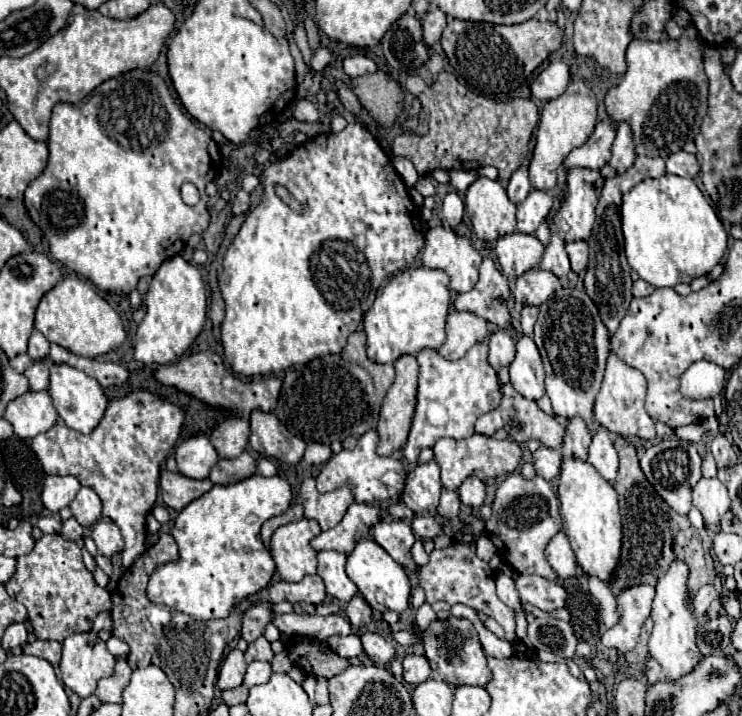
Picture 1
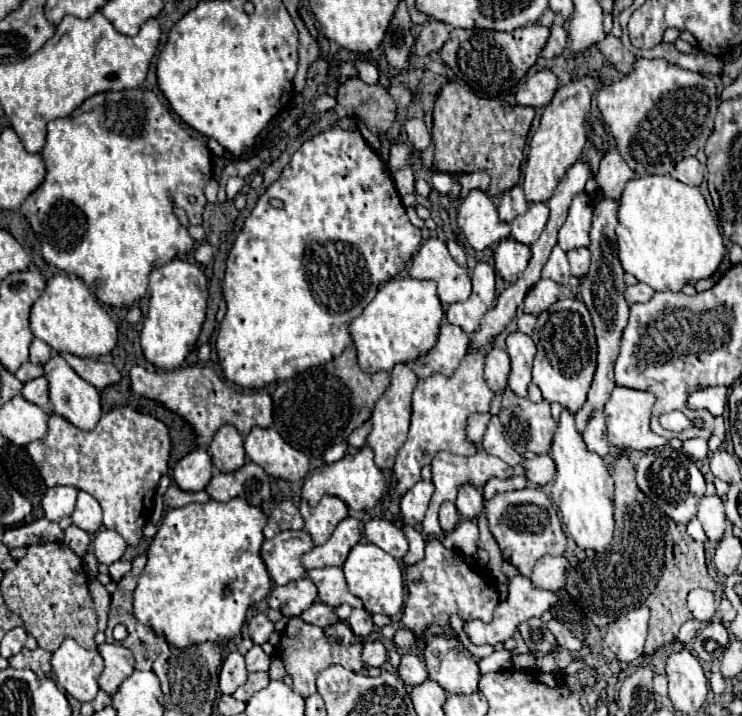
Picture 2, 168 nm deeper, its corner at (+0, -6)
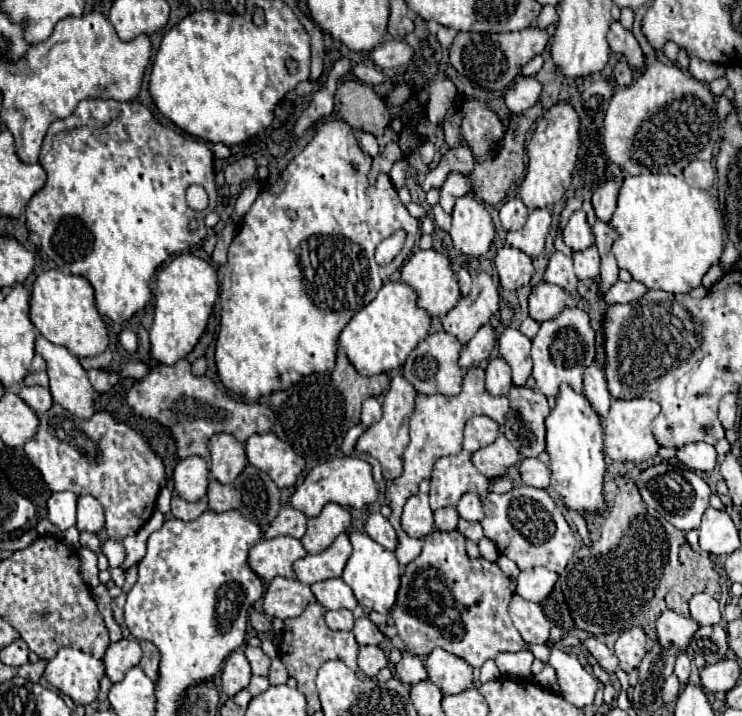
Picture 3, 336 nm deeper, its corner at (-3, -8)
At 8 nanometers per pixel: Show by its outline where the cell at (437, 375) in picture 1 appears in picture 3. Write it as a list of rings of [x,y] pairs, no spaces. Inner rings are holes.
[[[476,366],[466,372],[464,382],[462,382],[462,392],[458,396],[444,398],[444,396],[436,394],[436,396],[418,396],[416,398],[416,408],[410,418],[410,442],[404,450],[404,472],[396,480],[392,480],[388,486],[388,500],[390,500],[390,508],[392,508],[390,524],[394,526],[394,530],[398,534],[398,546],[396,546],[394,554],[402,566],[410,564],[422,550],[422,540],[408,538],[408,534],[400,526],[400,514],[402,514],[406,500],[410,496],[418,494],[418,484],[422,480],[430,478],[432,466],[438,458],[452,456],[462,450],[462,426],[466,424],[468,418],[490,416],[494,422],[504,424],[506,412],[508,412],[508,398],[490,396],[484,388],[484,370],[476,368]]]

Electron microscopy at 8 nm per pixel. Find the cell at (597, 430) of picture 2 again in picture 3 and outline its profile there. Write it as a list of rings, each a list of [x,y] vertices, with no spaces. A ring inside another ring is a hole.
[[[594,360],[584,370],[584,394],[592,402],[594,410],[600,414],[600,420],[604,420],[604,416],[608,414],[608,406],[610,406],[610,394],[606,388],[604,370],[600,368],[598,360]]]

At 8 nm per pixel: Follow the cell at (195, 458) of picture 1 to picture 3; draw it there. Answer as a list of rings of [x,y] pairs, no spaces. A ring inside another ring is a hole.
[[[190,456],[190,458],[180,460],[172,476],[178,496],[184,498],[186,502],[202,500],[208,488],[208,474],[210,474],[208,464],[202,458]]]

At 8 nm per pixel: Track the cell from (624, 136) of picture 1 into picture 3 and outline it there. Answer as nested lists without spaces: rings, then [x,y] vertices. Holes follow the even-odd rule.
[[[608,180],[600,190],[592,194],[592,208],[598,220],[610,222],[616,210],[616,194],[620,190],[620,180]]]

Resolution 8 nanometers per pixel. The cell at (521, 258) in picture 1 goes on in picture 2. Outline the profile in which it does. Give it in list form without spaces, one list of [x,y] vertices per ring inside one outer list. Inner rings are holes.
[[[505,238],[499,242],[493,256],[497,272],[503,276],[505,282],[513,284],[527,268],[529,258],[531,258],[531,248],[513,238]]]

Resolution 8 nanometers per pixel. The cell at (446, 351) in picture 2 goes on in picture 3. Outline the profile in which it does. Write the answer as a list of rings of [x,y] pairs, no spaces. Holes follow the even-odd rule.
[[[434,332],[430,336],[426,336],[406,358],[404,366],[402,366],[402,374],[404,378],[414,386],[414,390],[418,394],[444,394],[444,396],[456,396],[460,394],[460,386],[462,386],[462,370],[458,366],[458,356],[460,356],[460,342],[456,342],[456,338],[452,338],[446,332]]]

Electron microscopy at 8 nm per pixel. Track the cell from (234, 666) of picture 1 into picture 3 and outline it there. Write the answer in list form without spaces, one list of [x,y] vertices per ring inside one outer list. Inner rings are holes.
[[[238,648],[234,650],[226,662],[224,662],[224,668],[222,668],[222,692],[226,696],[234,696],[236,692],[244,690],[250,682],[250,664],[244,656],[244,650]]]

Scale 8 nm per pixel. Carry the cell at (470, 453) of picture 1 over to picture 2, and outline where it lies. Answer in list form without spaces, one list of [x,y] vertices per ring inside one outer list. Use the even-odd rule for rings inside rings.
[[[479,448],[477,454],[475,454],[475,456],[469,456],[469,458],[465,458],[465,456],[455,456],[455,454],[451,454],[451,452],[437,452],[435,458],[433,458],[433,462],[431,462],[431,470],[433,470],[435,492],[433,492],[429,510],[427,510],[427,514],[425,514],[425,520],[421,522],[421,528],[423,528],[423,532],[425,532],[427,538],[439,538],[439,540],[443,538],[443,530],[441,530],[439,520],[437,520],[439,506],[441,506],[441,502],[445,502],[445,500],[455,500],[459,486],[463,486],[463,484],[467,482],[467,484],[473,484],[473,486],[477,486],[477,488],[483,488],[485,482],[491,480],[491,478],[501,478],[501,480],[505,480],[505,478],[511,478],[511,476],[513,476],[513,468],[511,468],[509,464],[505,464],[505,462],[499,460],[497,456],[489,456],[483,448]]]

